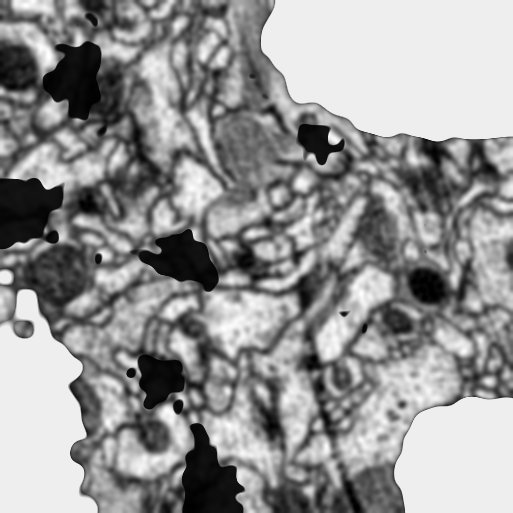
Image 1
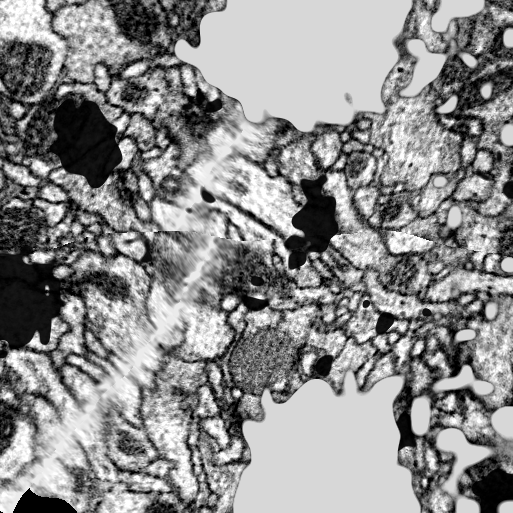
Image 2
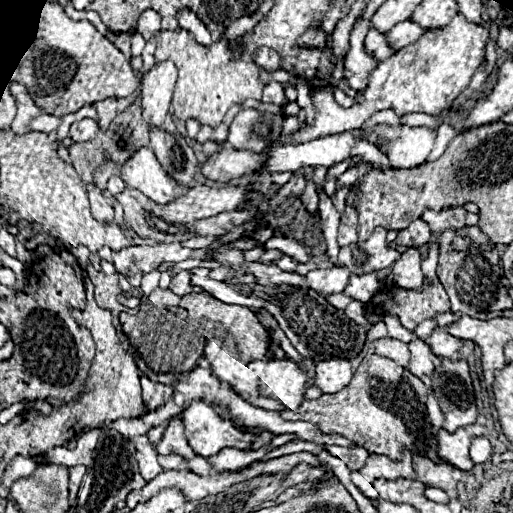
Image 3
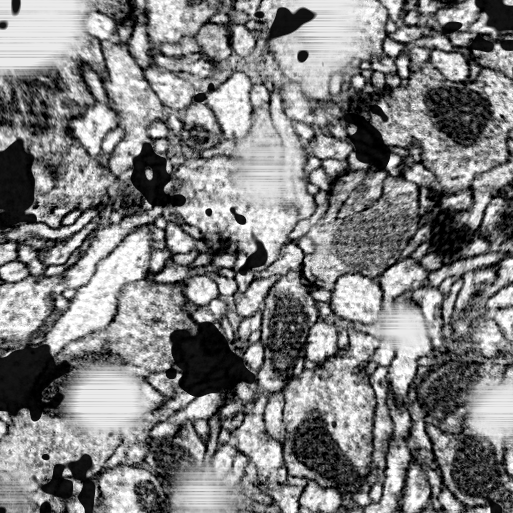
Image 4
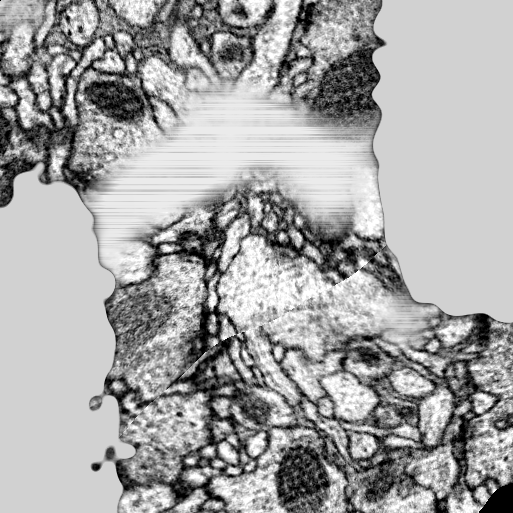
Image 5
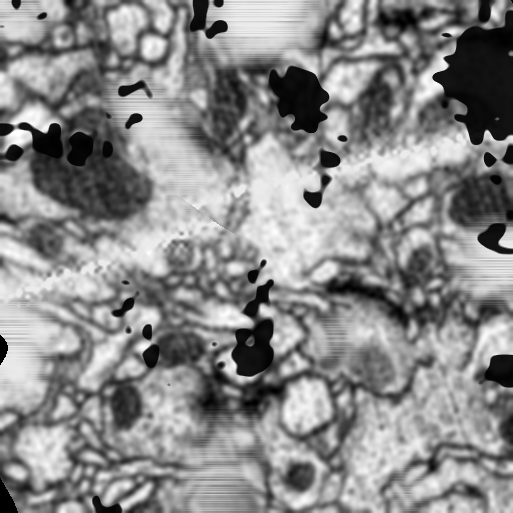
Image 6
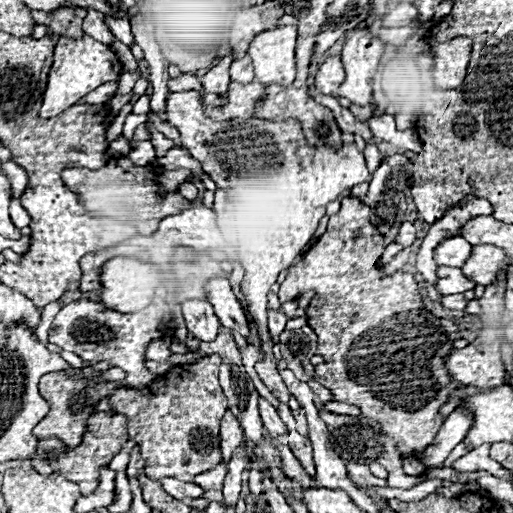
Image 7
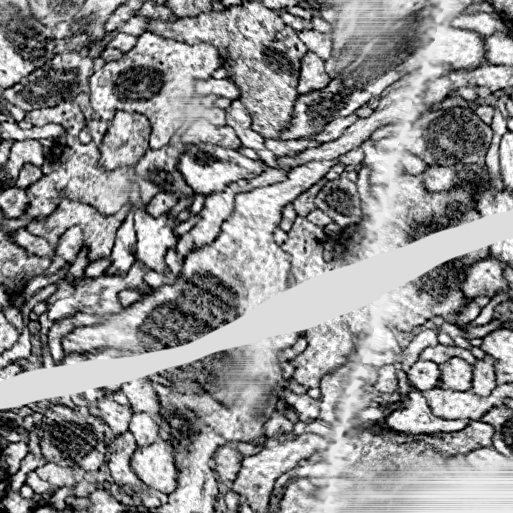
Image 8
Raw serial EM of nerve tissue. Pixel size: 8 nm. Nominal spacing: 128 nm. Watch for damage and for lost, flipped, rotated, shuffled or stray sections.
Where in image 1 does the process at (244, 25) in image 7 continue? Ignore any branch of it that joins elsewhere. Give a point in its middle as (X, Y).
(462, 249)

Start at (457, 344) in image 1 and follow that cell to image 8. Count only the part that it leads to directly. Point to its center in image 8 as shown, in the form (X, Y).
(227, 458)

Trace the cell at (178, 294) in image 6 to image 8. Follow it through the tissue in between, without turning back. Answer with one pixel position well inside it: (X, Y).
(204, 165)

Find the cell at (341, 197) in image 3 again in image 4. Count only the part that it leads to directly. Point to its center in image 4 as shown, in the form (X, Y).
(201, 290)

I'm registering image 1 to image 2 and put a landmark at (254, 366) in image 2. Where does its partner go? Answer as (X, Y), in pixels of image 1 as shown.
(242, 135)

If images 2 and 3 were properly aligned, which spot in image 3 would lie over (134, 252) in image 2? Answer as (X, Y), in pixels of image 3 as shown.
(377, 350)

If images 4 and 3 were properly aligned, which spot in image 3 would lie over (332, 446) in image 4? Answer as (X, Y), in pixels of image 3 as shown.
(406, 427)

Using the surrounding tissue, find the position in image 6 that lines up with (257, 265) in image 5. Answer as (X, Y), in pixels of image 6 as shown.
(268, 241)

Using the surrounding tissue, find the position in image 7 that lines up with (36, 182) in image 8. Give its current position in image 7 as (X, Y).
(28, 210)

